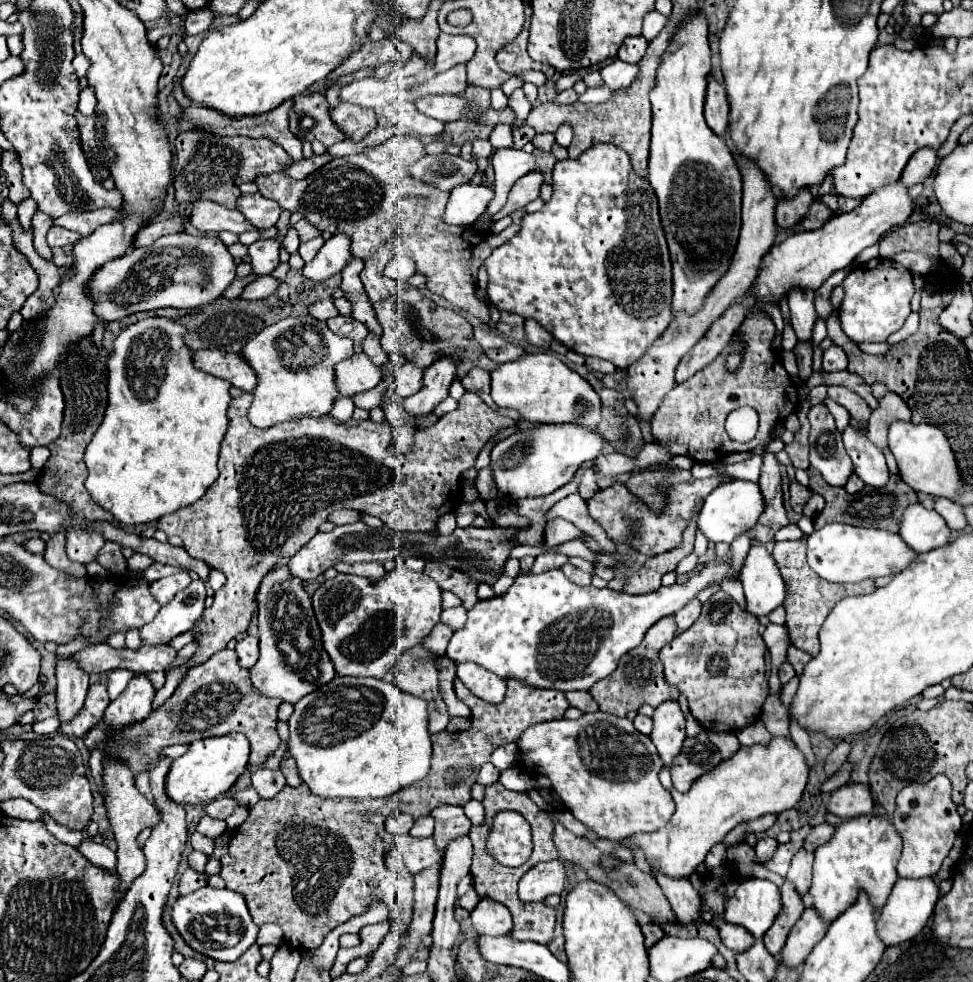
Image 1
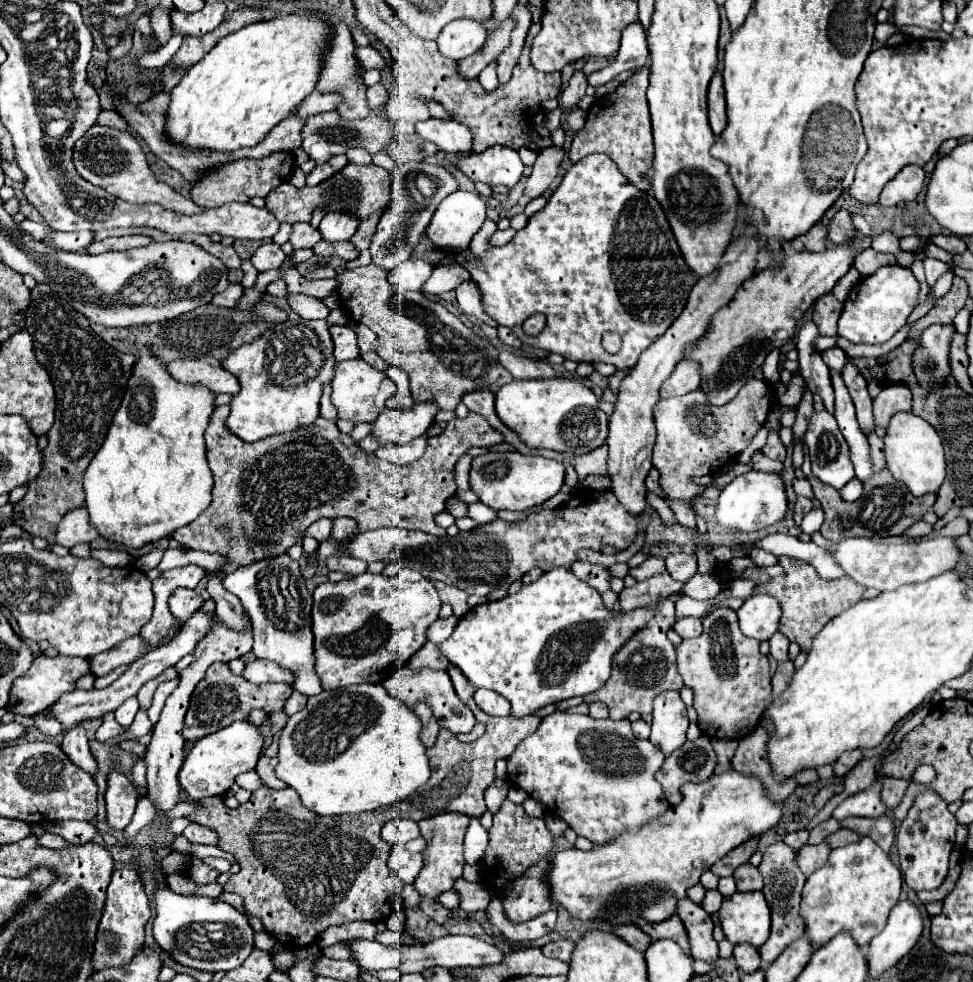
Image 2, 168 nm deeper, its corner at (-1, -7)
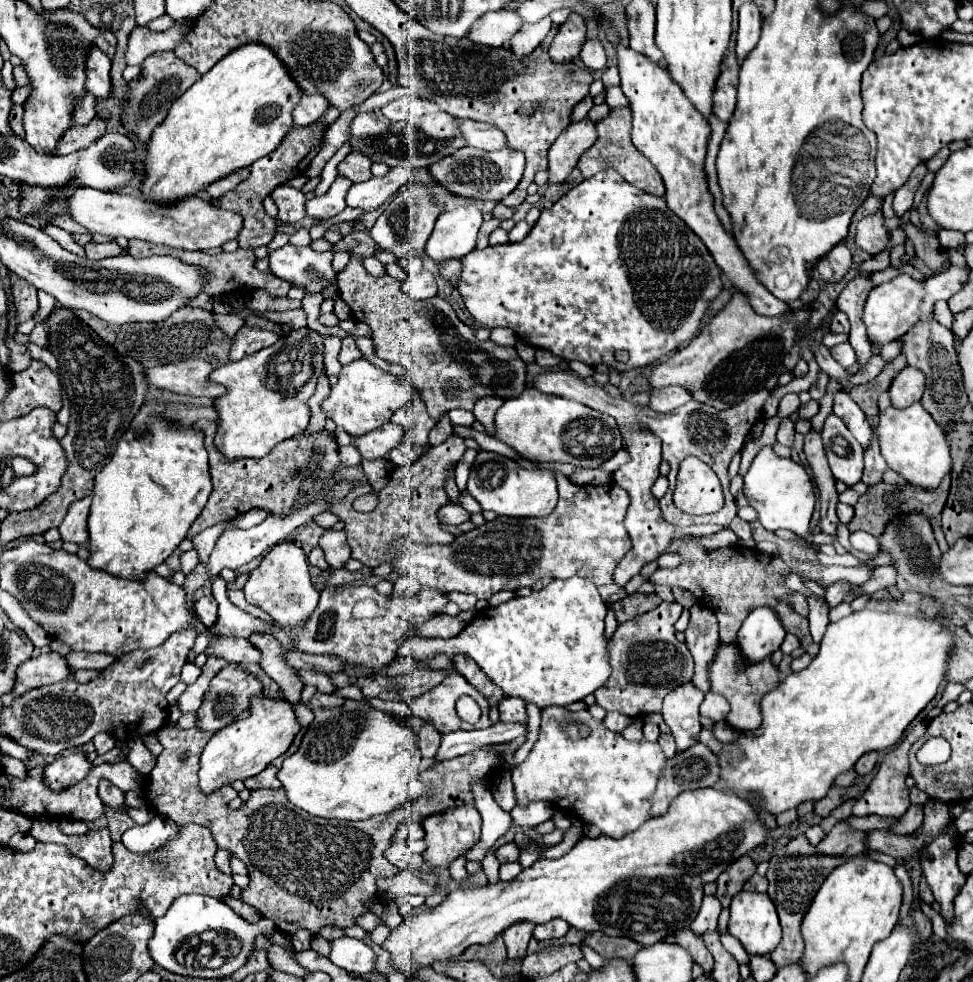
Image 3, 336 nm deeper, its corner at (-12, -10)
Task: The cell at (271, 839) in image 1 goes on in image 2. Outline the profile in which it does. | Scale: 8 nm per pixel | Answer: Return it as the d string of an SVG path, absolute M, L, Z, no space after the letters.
M261 787L251 793L251 799L237 809L229 809L223 803L225 793L217 797L209 797L203 801L191 801L185 791L179 793L179 803L197 803L199 807L185 815L189 821L211 827L219 841L217 845L235 855L239 863L239 873L231 875L229 883L223 887L229 893L237 893L247 911L263 919L265 931L271 933L279 943L287 949L305 947L315 941L315 937L327 929L329 925L343 925L351 921L385 921L397 899L397 891L403 889L403 881L389 869L389 843L385 843L379 835L381 827L397 817L397 807L387 807L387 811L377 809L373 813L361 813L353 817L317 817L309 813L297 801L297 793L289 787L285 789L269 789Z

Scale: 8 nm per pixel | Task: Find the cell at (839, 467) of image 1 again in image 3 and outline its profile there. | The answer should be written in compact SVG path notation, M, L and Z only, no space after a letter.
M830 414L824 422L822 438L834 478L844 482L848 488L858 484L862 478L860 466L864 468L864 450L860 448L860 442L852 436L852 432L846 428L846 424L838 416Z

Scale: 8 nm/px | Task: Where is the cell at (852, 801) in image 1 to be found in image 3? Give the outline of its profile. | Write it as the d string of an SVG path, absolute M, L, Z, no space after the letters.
M924 722L916 724L916 726L906 734L906 738L902 740L902 744L900 744L896 750L892 750L892 752L884 758L884 762L880 764L880 770L878 770L878 774L874 776L874 780L870 782L868 790L856 800L856 804L854 804L854 808L852 808L852 814L854 814L854 816L870 816L870 814L876 814L876 816L900 818L900 816L908 810L908 806L910 806L910 802L908 802L908 788L906 788L906 784L904 784L904 778L908 776L908 750L910 750L910 746L912 746L920 736L924 736L924 730L926 730L926 724L924 724Z

